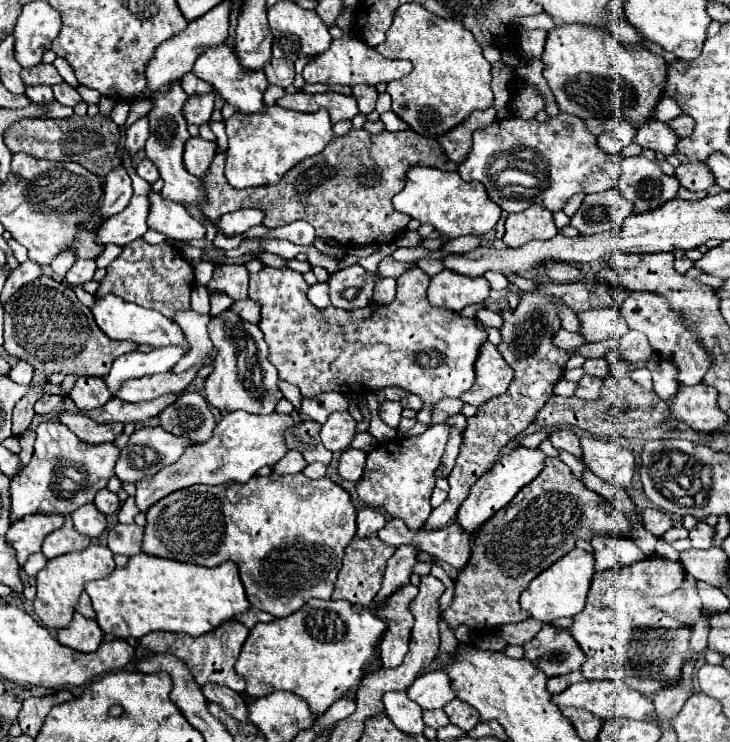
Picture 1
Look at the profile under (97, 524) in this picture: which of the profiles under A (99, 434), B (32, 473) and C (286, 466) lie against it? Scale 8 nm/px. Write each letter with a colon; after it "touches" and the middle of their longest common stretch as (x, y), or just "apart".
A: apart
B: touches (80, 506)
C: apart

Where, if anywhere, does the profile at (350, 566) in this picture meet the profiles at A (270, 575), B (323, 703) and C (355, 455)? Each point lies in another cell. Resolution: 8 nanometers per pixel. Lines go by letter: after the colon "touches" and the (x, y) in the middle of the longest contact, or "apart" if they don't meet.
A: touches (340, 566)
B: touches (351, 602)
C: apart

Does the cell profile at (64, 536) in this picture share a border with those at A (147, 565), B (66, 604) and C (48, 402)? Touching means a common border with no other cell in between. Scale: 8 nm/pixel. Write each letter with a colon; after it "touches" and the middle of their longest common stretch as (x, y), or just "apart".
A: apart
B: touches (70, 552)
C: apart

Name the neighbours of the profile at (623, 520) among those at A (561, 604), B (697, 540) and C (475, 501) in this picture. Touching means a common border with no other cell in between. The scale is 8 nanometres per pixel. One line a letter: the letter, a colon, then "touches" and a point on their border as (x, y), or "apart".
A: touches (536, 576)
B: apart
C: touches (511, 499)

